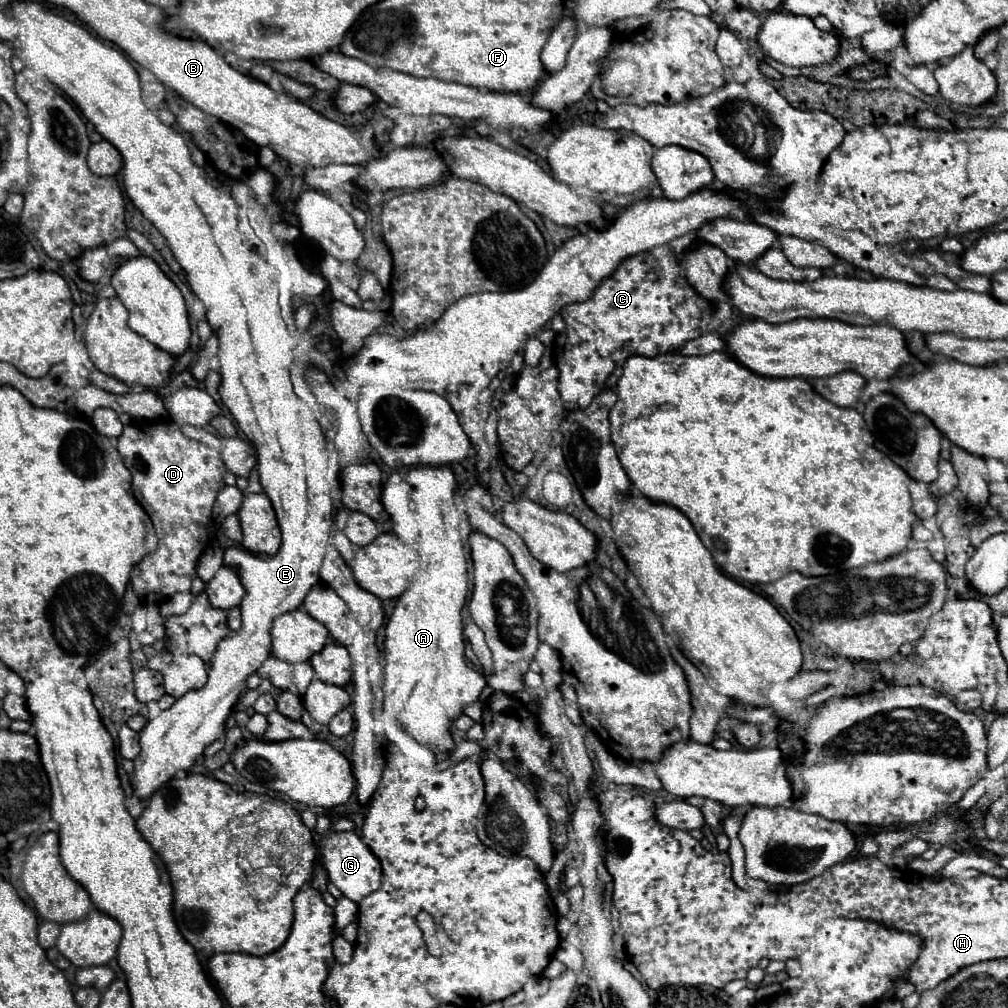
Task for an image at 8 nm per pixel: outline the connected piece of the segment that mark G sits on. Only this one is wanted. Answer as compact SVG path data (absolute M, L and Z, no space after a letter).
M335 832L335 834L331 834L325 848L323 848L323 860L325 860L325 868L329 872L331 882L337 886L337 890L345 898L349 898L353 902L361 902L365 896L377 892L381 888L381 880L383 880L381 864L369 852L369 848L361 842L361 838L355 832Z

